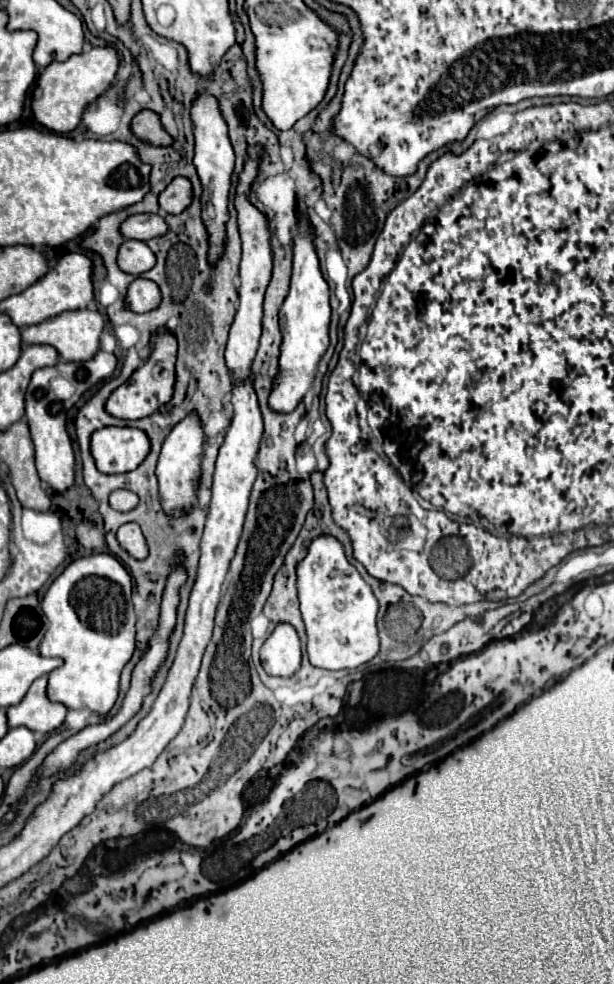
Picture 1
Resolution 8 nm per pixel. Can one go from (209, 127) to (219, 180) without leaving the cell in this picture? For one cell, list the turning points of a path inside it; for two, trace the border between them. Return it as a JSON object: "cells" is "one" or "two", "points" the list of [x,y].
{"cells":"one","points":[[209,166],[219,179]]}

